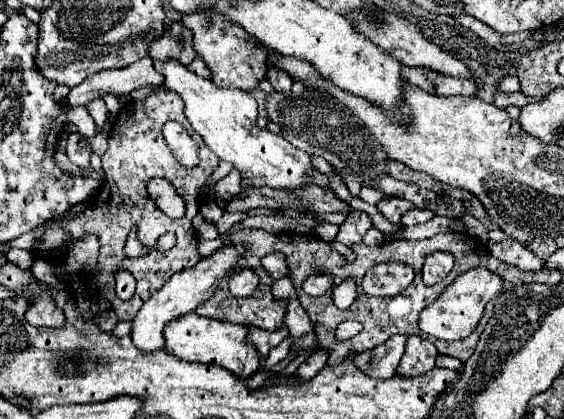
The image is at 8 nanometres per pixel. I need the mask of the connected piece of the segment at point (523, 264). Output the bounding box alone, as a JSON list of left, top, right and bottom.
[488,240,544,270]

